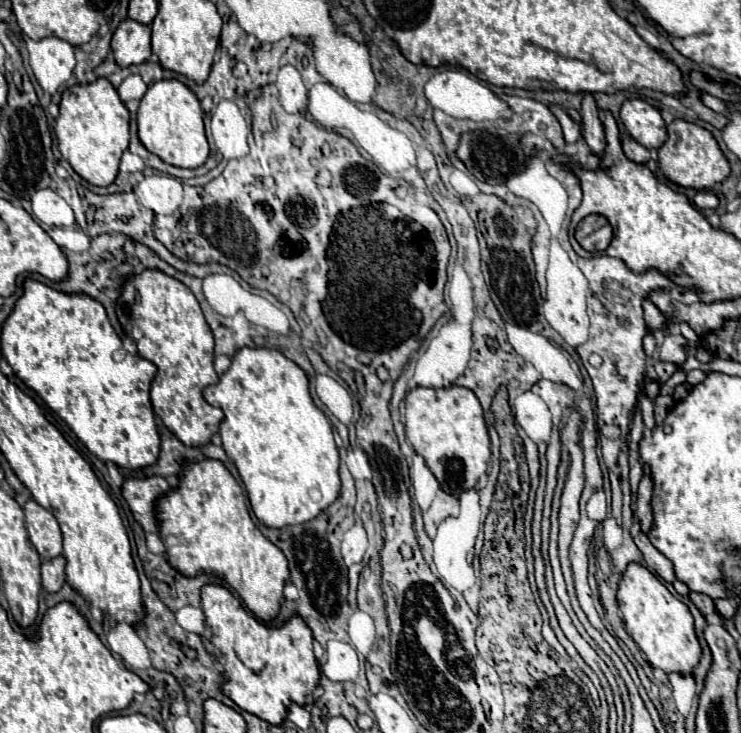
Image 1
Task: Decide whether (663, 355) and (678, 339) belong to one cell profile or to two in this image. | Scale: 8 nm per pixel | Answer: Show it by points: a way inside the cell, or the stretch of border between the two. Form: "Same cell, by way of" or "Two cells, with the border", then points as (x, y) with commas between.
Same cell, by way of (669, 343)

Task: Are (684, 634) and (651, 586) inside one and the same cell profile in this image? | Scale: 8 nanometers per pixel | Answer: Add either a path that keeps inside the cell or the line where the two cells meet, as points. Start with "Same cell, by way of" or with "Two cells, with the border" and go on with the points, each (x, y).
Same cell, by way of (679, 629), (667, 609)

